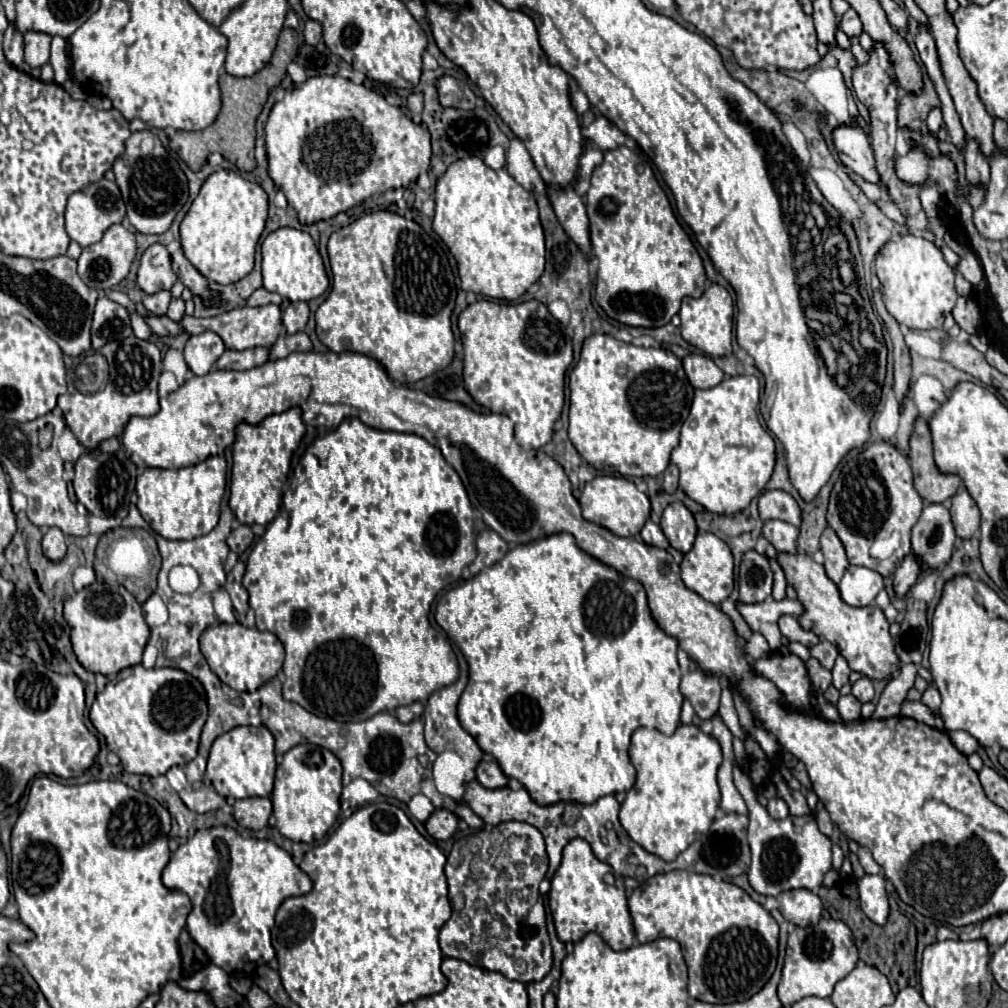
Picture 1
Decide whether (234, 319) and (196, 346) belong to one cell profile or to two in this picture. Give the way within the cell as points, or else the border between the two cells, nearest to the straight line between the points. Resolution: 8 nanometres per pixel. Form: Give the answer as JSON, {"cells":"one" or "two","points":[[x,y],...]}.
{"cells":"two","points":[[188,335],[201,334],[202,332],[207,331],[215,332],[216,334],[218,334],[218,336],[220,336],[220,338],[222,338],[227,349]]}

